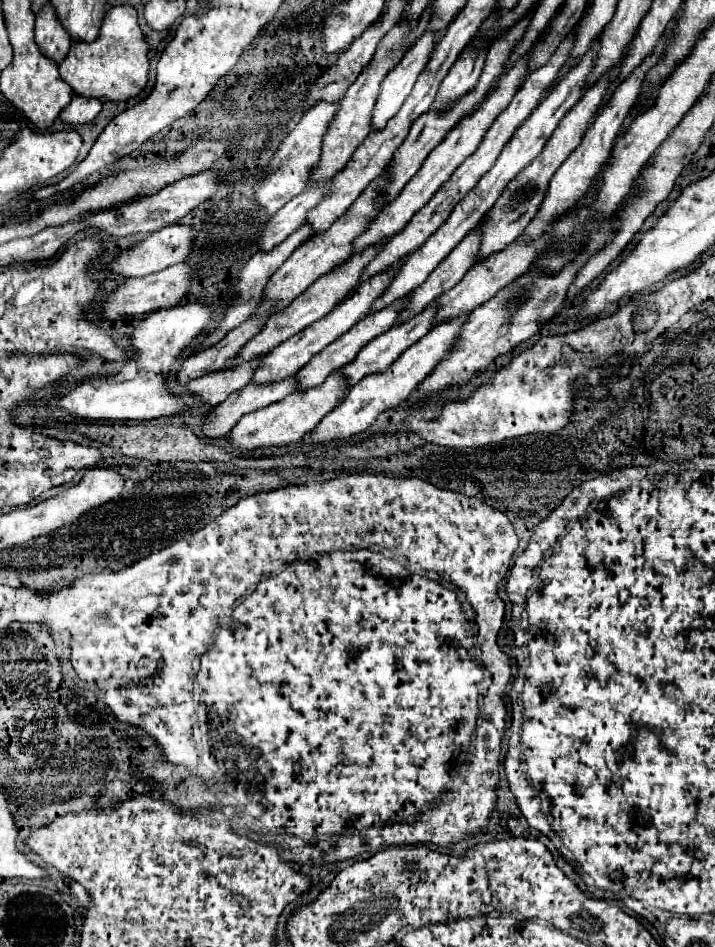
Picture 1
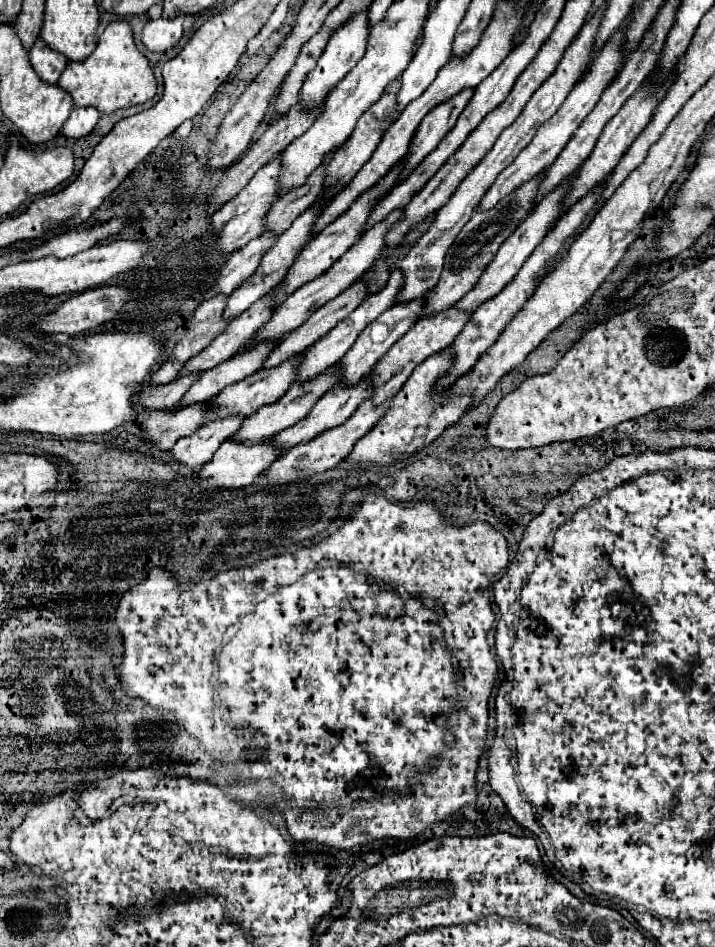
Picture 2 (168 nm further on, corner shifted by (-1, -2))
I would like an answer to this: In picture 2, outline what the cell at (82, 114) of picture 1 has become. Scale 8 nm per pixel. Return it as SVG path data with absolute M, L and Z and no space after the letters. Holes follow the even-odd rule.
M73 108L69 120L63 124L63 134L67 138L83 138L87 136L99 120L97 108Z

